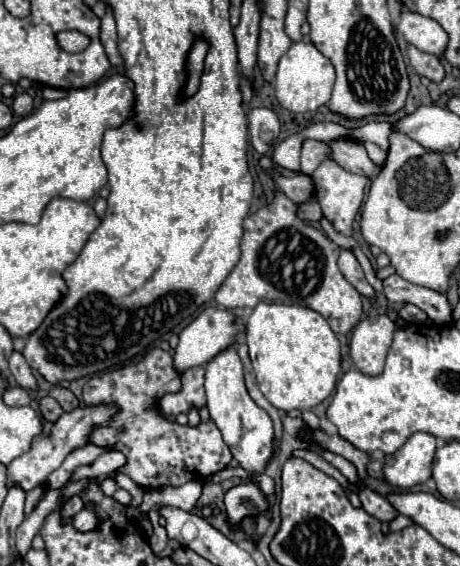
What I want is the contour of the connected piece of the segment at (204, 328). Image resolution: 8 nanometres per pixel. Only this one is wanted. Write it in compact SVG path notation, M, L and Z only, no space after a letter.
M206 307L190 325L186 325L180 333L180 341L174 353L174 371L180 375L188 371L190 367L206 365L212 357L222 353L228 347L234 347L244 333L244 325L236 321L236 317L228 309L218 309L218 307Z

